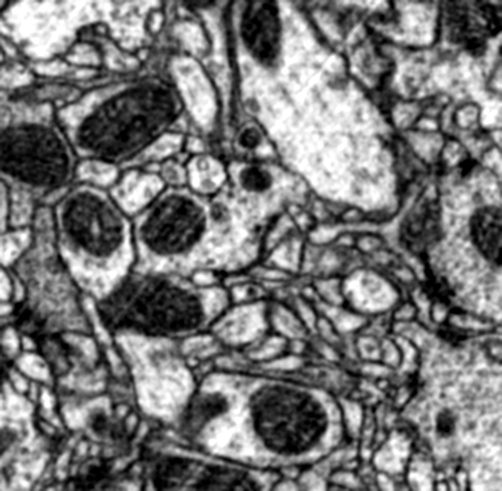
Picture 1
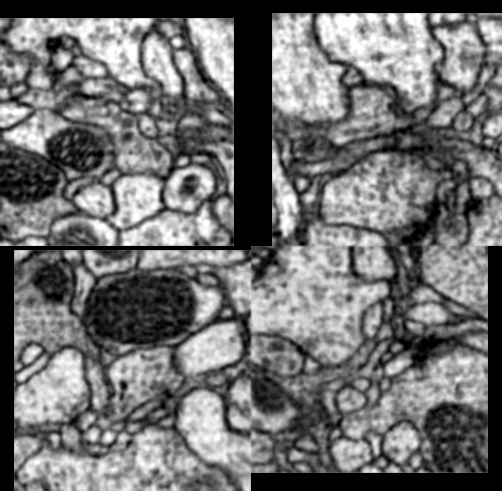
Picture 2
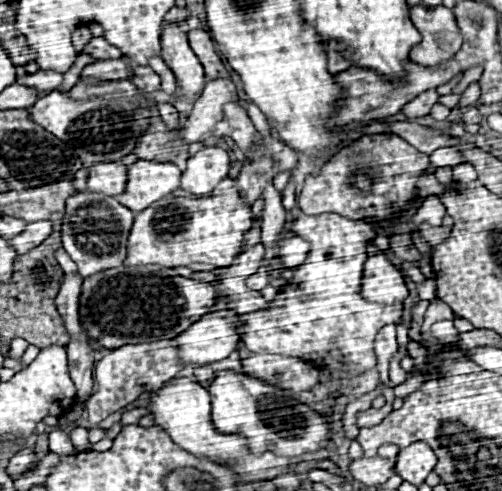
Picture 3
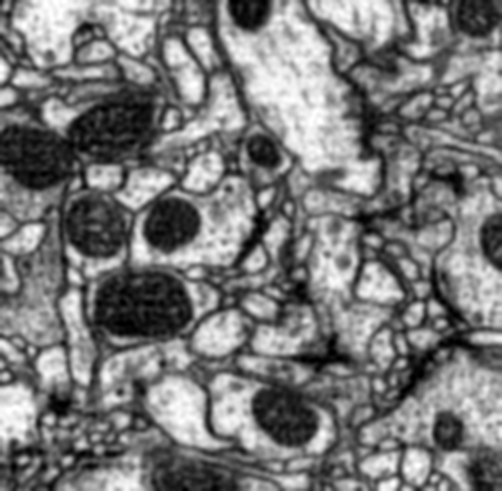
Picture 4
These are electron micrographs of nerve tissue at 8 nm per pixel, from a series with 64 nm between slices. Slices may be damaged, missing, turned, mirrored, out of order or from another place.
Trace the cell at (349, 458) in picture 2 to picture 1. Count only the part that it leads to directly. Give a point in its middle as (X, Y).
(392, 458)

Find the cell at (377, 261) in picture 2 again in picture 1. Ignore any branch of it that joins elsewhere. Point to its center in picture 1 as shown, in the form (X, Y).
(366, 292)

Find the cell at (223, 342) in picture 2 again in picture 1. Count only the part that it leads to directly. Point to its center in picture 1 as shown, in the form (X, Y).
(244, 323)

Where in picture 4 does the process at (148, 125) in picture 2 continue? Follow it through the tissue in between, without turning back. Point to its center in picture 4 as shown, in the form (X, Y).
(172, 117)

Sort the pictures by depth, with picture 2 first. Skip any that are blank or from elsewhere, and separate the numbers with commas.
2, 3, 4, 1

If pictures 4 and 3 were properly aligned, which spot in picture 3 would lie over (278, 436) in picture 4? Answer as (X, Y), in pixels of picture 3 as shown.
(278, 436)

